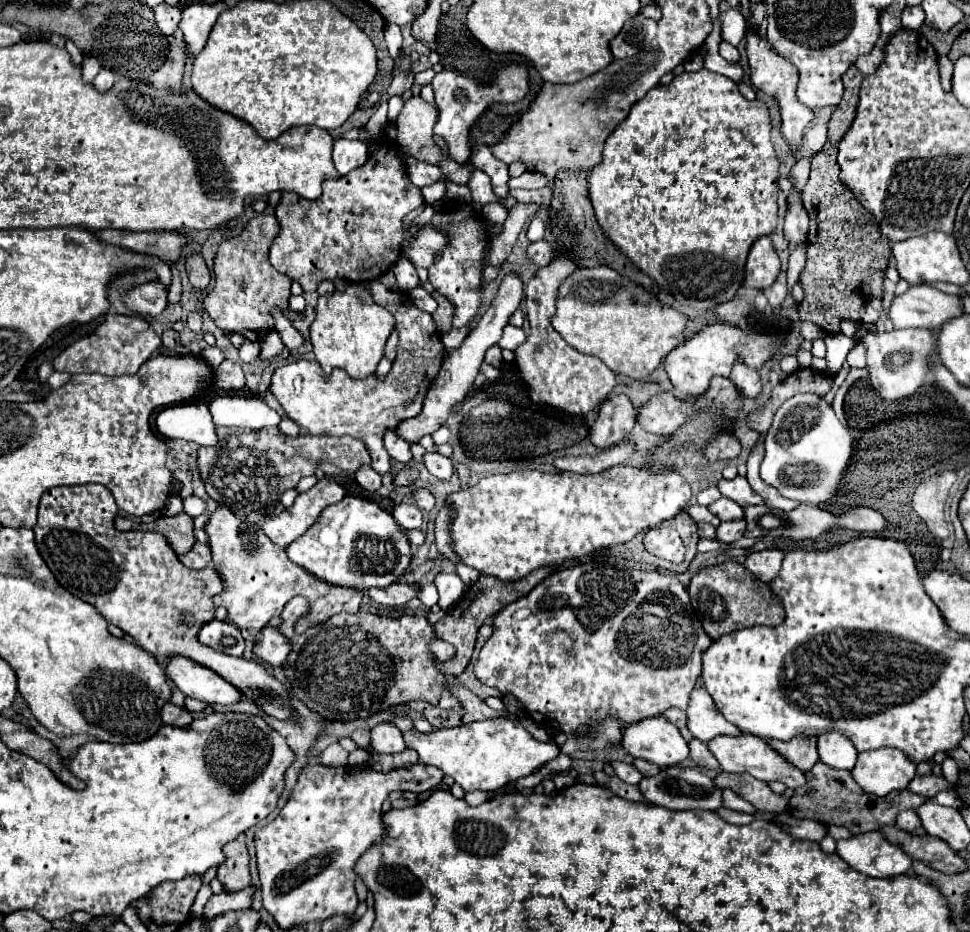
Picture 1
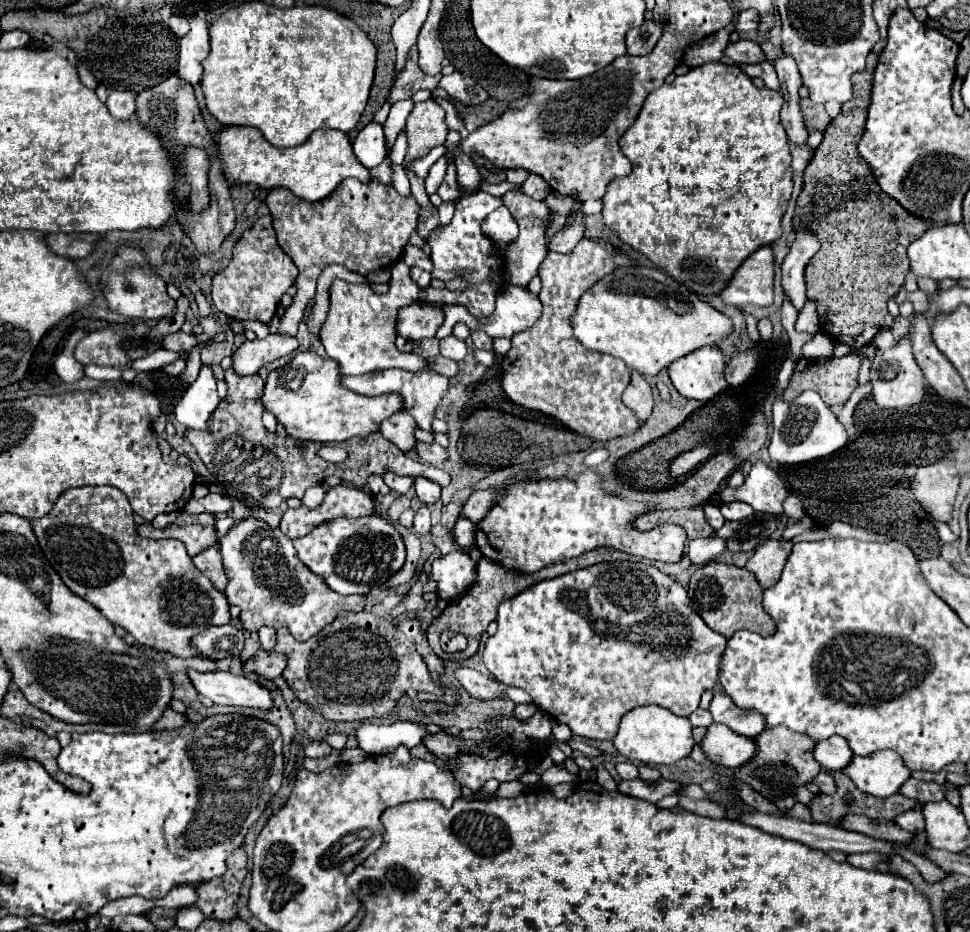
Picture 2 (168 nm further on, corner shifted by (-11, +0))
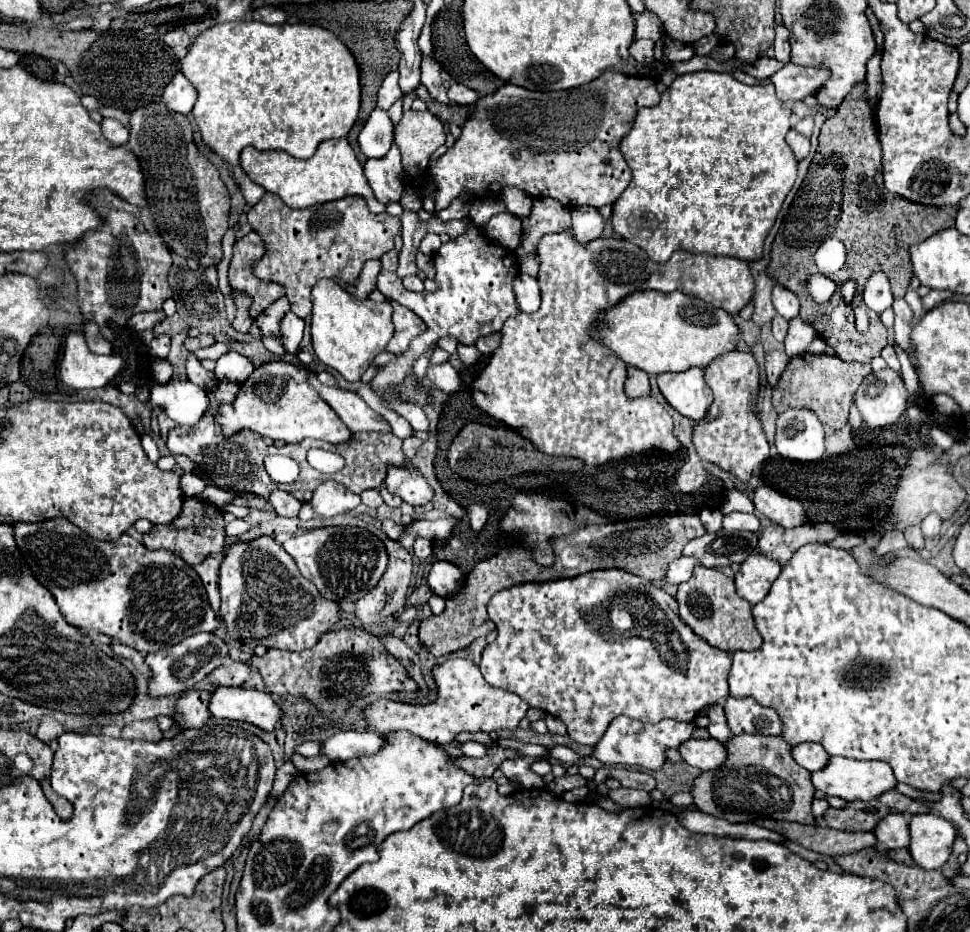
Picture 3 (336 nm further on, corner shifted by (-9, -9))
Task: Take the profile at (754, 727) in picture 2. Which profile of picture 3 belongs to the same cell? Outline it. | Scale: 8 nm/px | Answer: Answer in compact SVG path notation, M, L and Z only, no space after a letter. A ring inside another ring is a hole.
M728 697L726 717L732 735L760 733L760 735L782 735L782 719L772 707L762 707L752 697Z

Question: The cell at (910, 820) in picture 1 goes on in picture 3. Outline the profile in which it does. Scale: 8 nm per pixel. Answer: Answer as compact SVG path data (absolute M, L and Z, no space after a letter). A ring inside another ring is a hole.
M902 813L884 815L872 833L874 833L876 841L884 843L888 849L904 849L910 843L908 821L904 819Z

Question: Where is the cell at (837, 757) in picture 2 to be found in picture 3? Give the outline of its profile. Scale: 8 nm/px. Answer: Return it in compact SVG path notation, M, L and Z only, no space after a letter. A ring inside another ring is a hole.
M798 743L792 745L792 757L798 765L802 765L808 771L818 771L826 765L828 755L822 745L818 743Z

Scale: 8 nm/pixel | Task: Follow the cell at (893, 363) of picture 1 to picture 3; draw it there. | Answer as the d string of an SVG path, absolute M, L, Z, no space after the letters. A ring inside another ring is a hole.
M890 367L870 373L858 387L854 399L862 423L876 429L898 421L906 411L908 391L902 377Z

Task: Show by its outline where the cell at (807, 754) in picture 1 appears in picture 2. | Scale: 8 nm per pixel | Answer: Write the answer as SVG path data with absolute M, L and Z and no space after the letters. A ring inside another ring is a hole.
M786 726L778 728L766 728L758 738L756 738L756 760L748 762L748 766L742 766L736 770L736 776L750 784L754 790L758 790L766 798L778 798L786 794L794 794L798 786L804 786L812 782L816 774L820 774L822 766L814 760L814 746L816 742L808 738L806 734L796 734L788 730Z

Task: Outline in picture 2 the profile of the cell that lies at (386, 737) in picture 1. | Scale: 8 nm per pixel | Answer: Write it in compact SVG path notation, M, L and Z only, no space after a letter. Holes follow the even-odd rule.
M396 722L396 724L362 724L356 730L360 748L370 756L390 754L398 746L414 748L422 742L426 730L422 724L414 722Z

